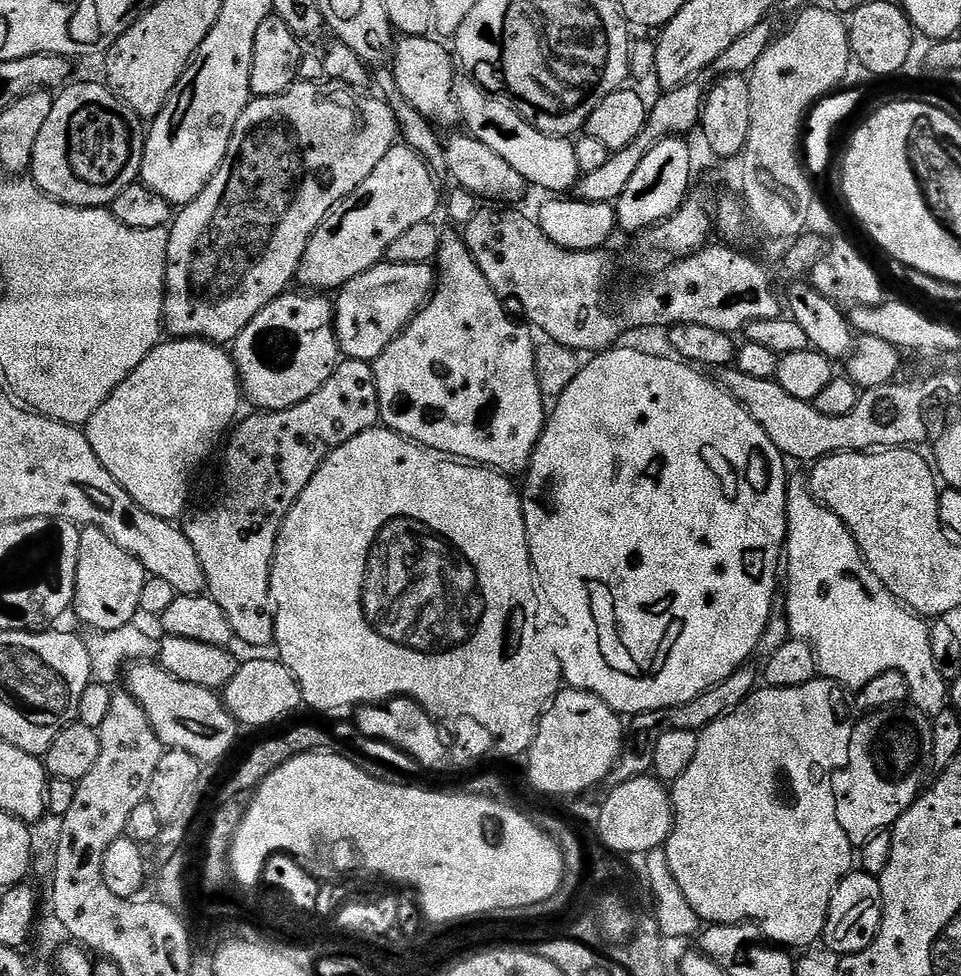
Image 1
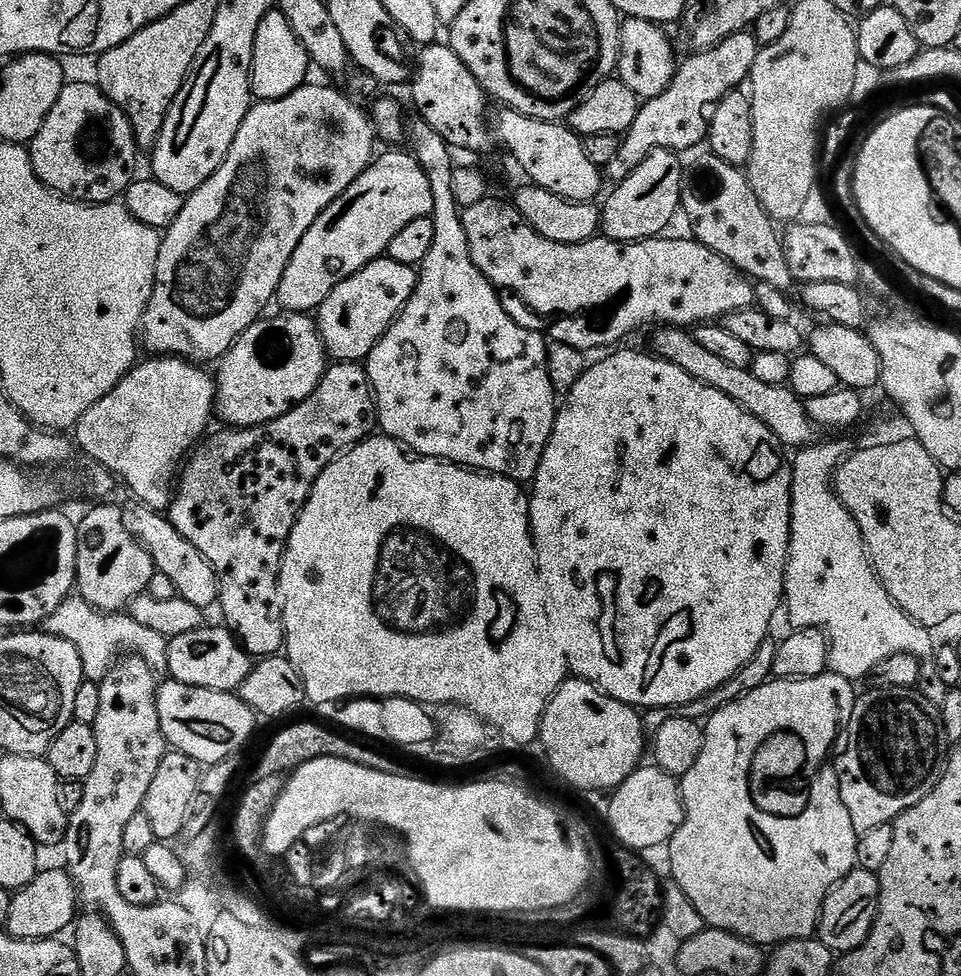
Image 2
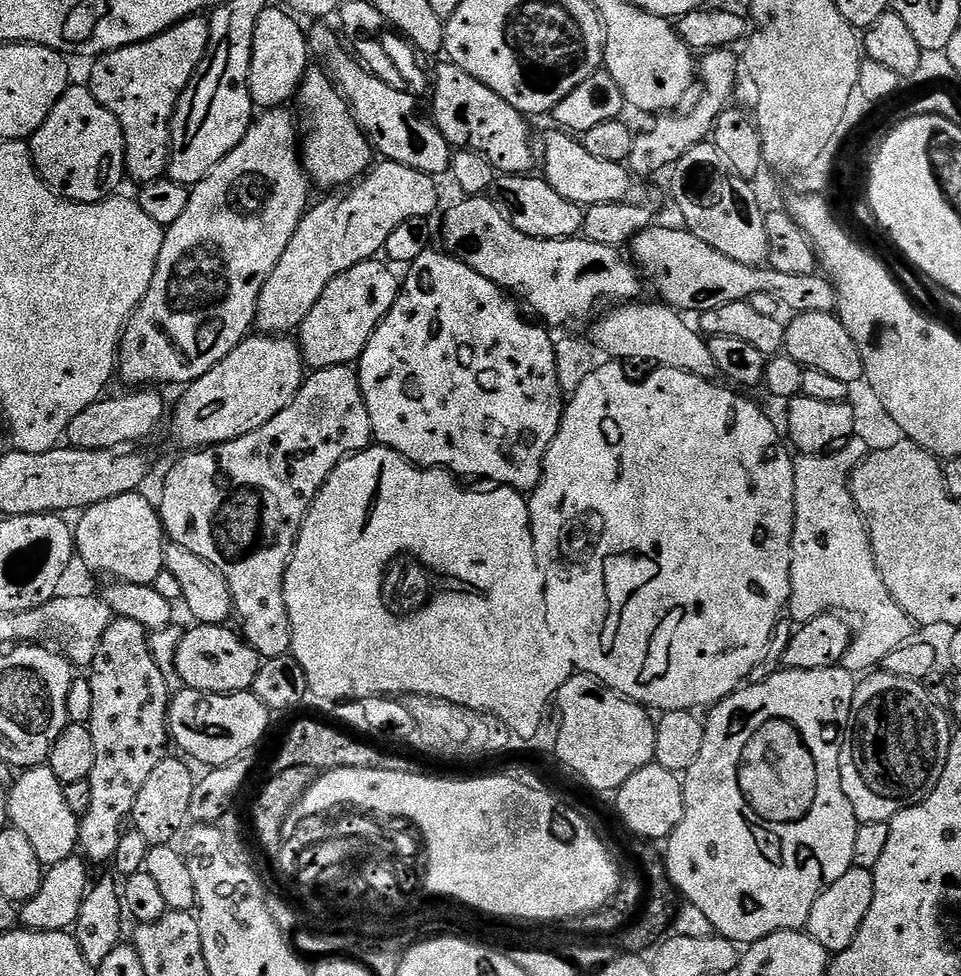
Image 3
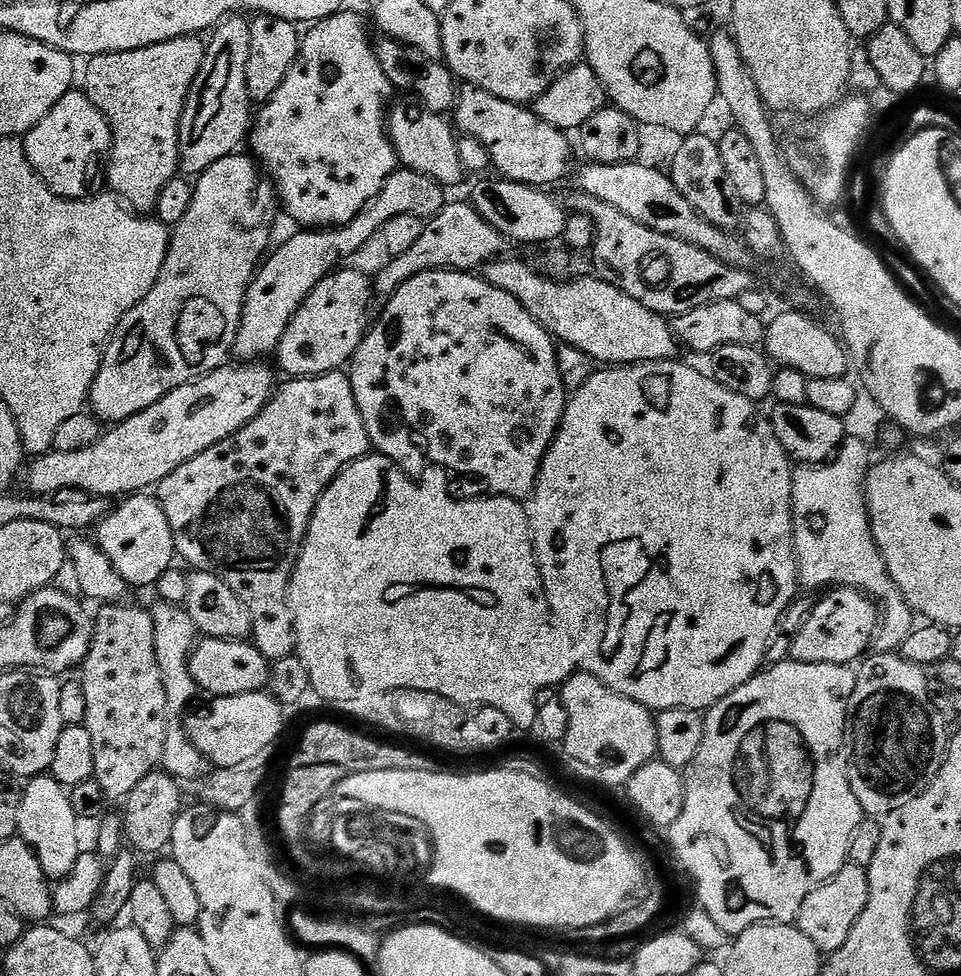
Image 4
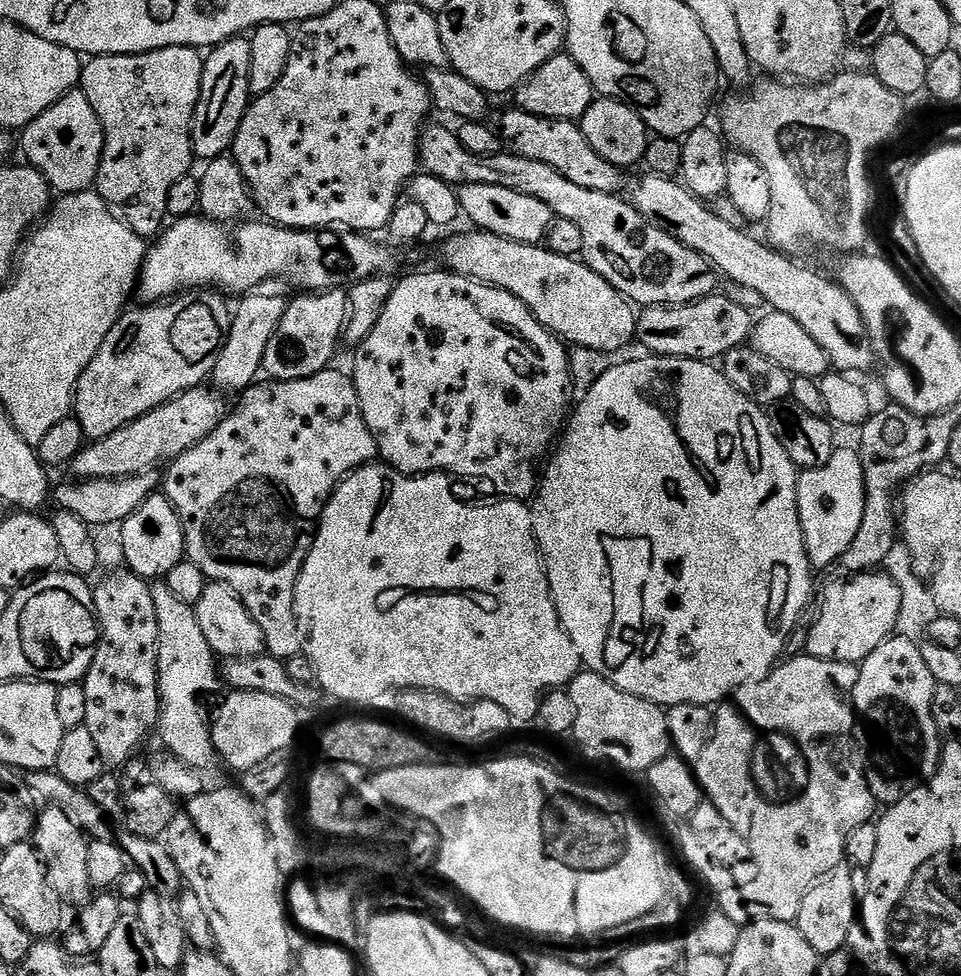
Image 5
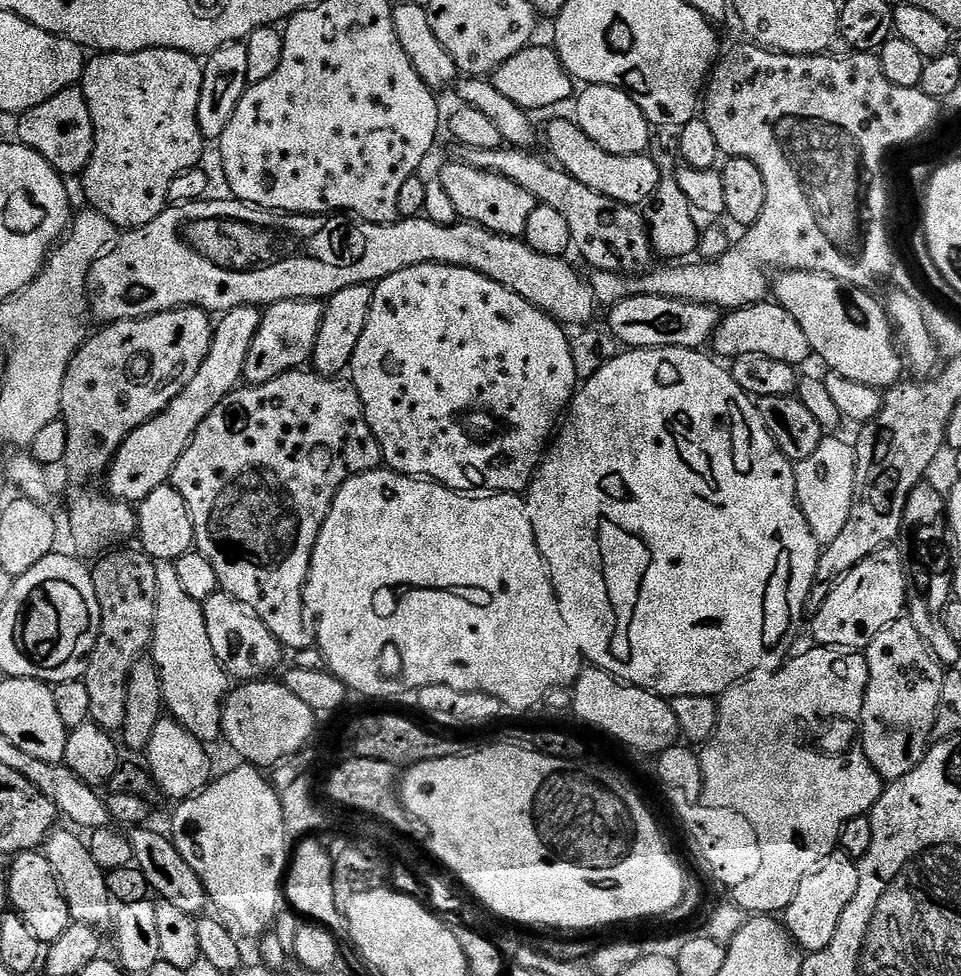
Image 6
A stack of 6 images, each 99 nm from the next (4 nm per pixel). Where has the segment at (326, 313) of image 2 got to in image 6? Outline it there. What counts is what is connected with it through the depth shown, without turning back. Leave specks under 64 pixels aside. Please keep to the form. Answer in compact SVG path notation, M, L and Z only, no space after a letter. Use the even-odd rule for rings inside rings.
M283 300L267 305L246 358L244 380L249 385L265 384L287 372L303 369L316 348L324 310L325 305L318 300Z

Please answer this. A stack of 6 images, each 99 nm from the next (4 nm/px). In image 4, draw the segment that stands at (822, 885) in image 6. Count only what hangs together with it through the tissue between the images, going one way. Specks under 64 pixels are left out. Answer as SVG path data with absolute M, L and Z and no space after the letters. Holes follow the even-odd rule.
M847 863L842 870L838 870L838 874L834 874L834 878L806 894L806 902L802 902L802 910L796 916L795 923L821 953L834 953L844 945L846 938L850 938L854 922L858 922L862 910L866 910L869 894L868 869Z

